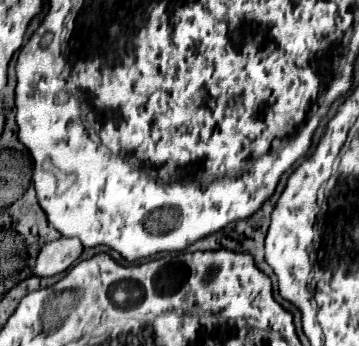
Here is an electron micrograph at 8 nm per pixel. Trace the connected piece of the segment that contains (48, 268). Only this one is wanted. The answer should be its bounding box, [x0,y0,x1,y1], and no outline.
[32,238,82,278]

